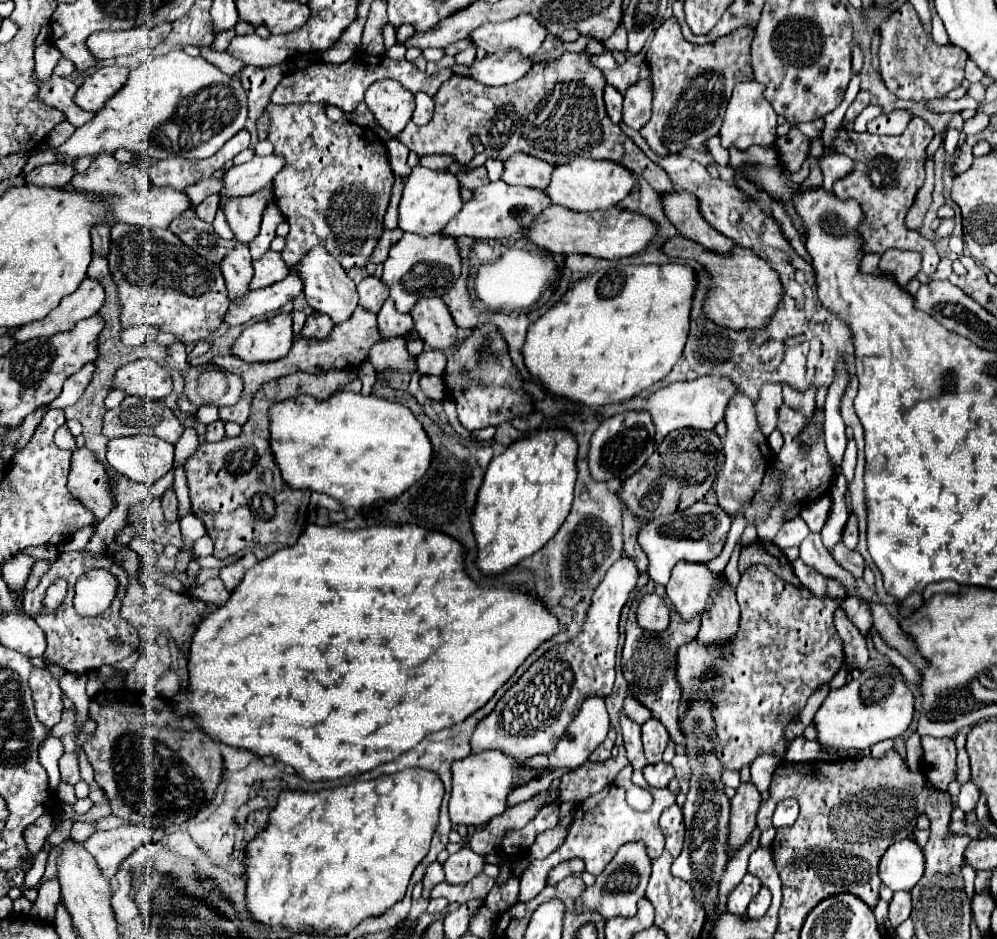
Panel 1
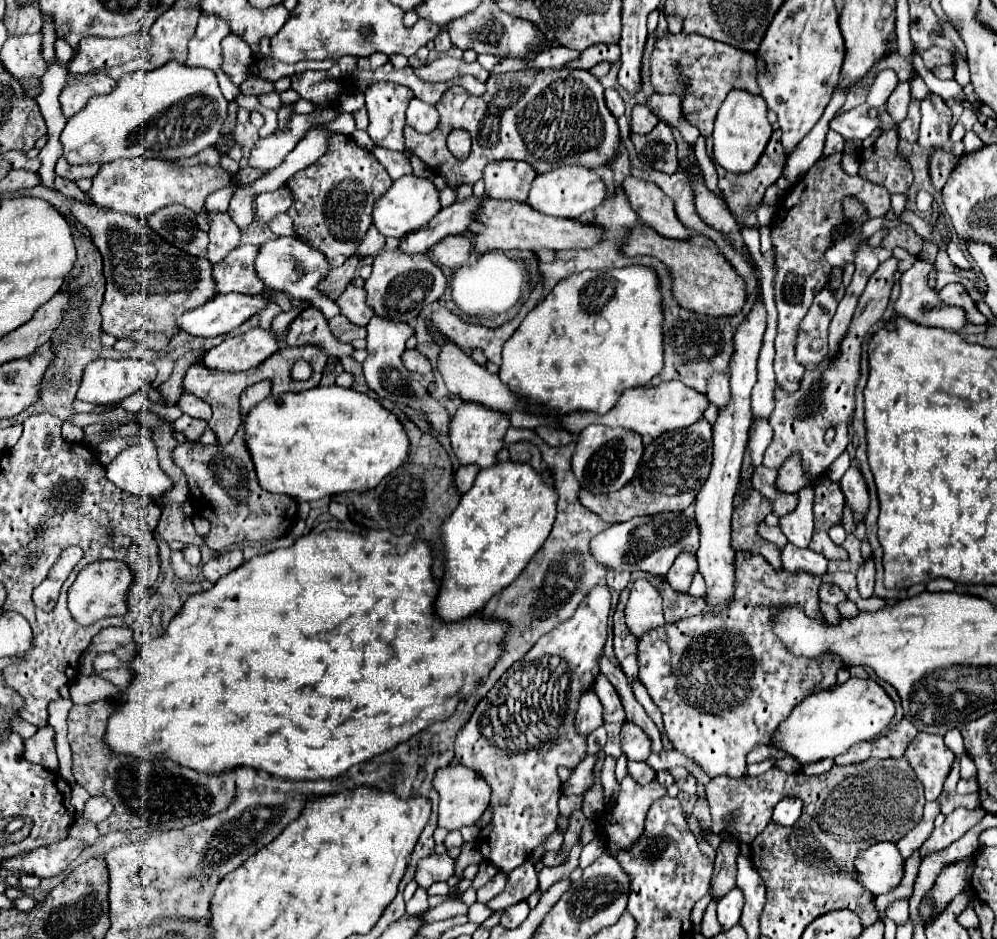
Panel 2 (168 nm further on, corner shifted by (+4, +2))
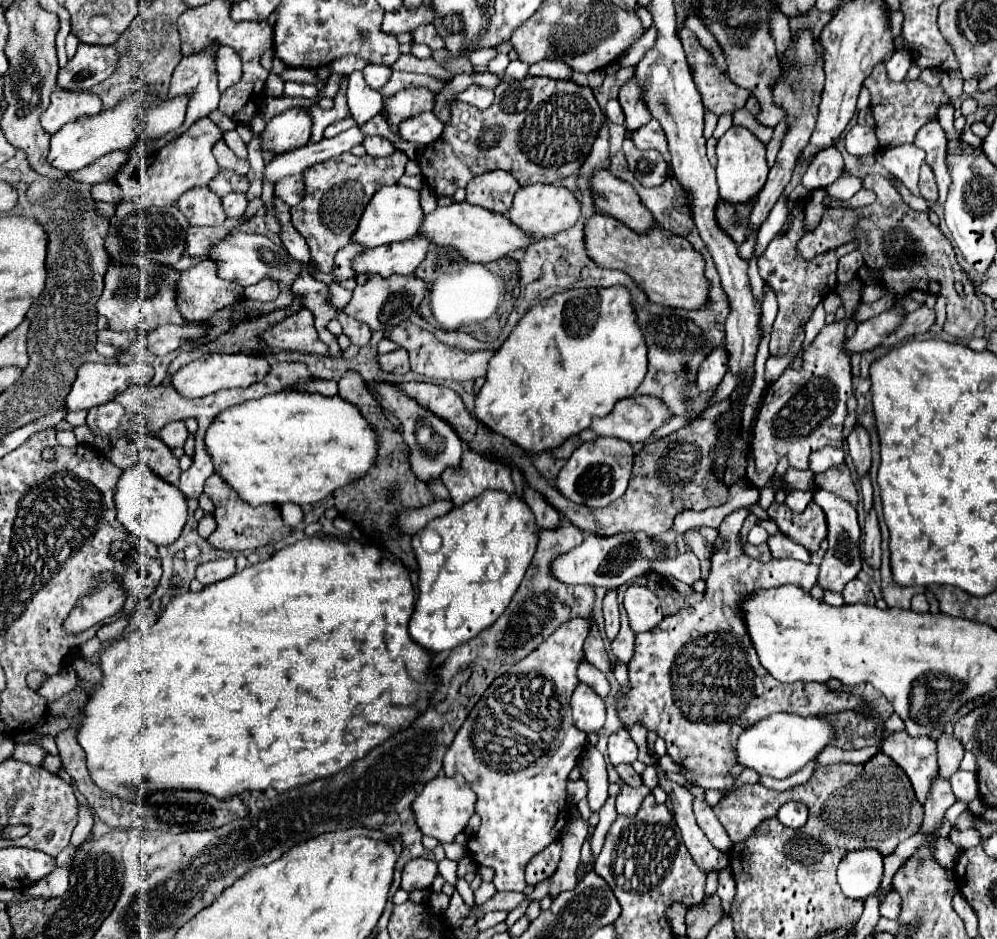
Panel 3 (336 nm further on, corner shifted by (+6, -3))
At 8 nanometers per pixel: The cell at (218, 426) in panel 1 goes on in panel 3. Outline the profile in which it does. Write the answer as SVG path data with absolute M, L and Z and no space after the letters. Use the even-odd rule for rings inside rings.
M169 422L169 424L157 434L157 438L163 440L169 448L181 448L181 446L185 444L187 436L189 436L189 432L187 432L185 422Z

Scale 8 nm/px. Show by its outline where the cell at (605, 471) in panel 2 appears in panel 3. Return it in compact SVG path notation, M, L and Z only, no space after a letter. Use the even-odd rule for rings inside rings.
M597 438L593 442L583 442L559 470L555 488L571 502L585 504L591 508L609 506L613 500L623 496L633 466L633 450L627 442L619 438Z

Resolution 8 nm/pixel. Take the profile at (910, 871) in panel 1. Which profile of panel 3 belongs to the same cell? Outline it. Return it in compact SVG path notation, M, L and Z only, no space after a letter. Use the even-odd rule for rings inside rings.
M873 848L849 852L837 868L837 882L841 892L849 898L865 900L879 890L883 876L883 856Z

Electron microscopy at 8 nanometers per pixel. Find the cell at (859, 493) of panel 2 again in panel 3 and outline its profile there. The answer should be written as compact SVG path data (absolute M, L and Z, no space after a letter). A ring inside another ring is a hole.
M855 424L853 432L847 438L847 444L849 444L849 452L851 452L851 458L853 458L853 464L857 466L857 474L859 476L867 474L869 466L871 466L869 432L861 424Z

